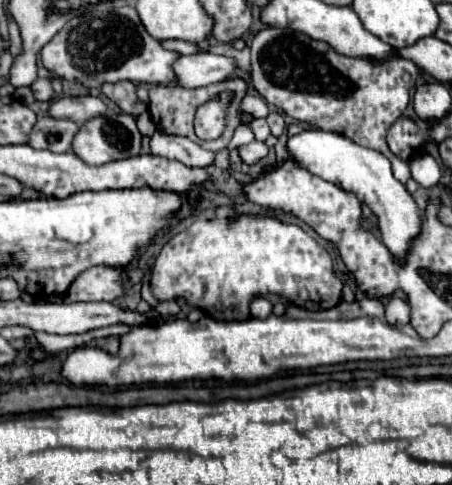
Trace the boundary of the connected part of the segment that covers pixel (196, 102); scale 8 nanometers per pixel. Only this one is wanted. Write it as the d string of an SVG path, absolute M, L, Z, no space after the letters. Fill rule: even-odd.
M229 77L229 79L225 79L225 81L219 81L219 83L215 83L215 85L211 85L211 87L203 87L203 89L173 89L173 85L153 85L153 87L149 89L149 113L151 113L151 121L157 125L157 129L159 129L161 133L189 137L191 141L199 143L201 147L205 147L205 149L209 149L209 151L221 151L221 149L227 149L227 145L229 145L229 141L231 141L231 137L233 137L233 131L243 123L243 119L241 119L241 115L243 115L243 111L241 111L241 101L243 101L243 97L247 95L247 91L249 91L249 85L247 85L247 81L243 81L241 77ZM223 89L233 89L233 91L235 91L235 101L233 101L231 107L229 107L229 113L235 115L235 127L227 127L225 133L223 133L219 139L201 141L201 139L195 135L195 131L193 131L193 115L195 115L195 111L197 111L197 107L199 107L201 103L205 103L207 99L211 99L211 95L215 95L215 93L219 93L219 91L223 91Z

